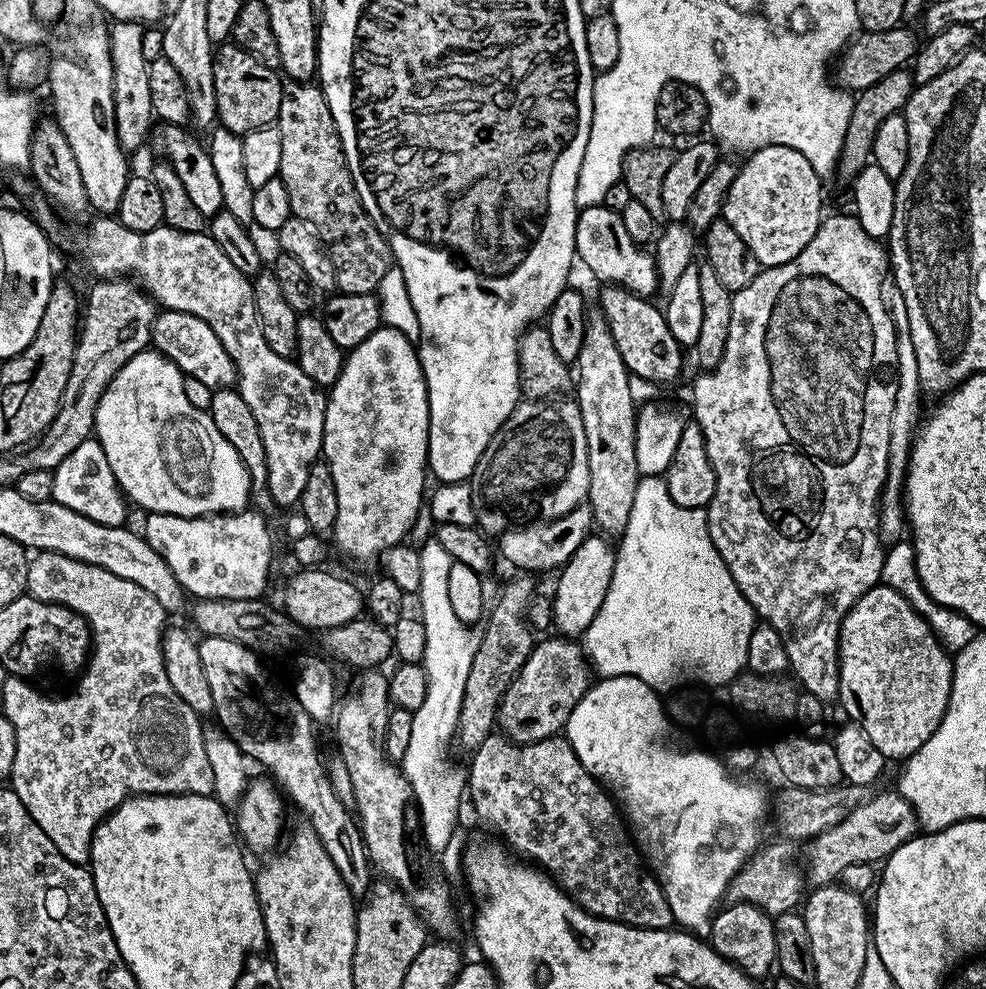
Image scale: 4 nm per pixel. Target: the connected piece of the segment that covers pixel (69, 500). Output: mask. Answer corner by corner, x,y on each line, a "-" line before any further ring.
89,438
63,460
52,472
52,499
62,506
82,514
99,524
121,527
128,516
129,501
120,490
120,483
114,478
114,470
110,470
110,462
106,462
106,450
102,450
100,441

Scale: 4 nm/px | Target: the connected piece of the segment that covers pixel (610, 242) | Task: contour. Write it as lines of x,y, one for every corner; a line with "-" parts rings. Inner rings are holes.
602,204
579,209
576,217
576,254
605,285
619,284
634,294
645,298
655,297
658,292
654,256
647,247
636,244
627,234
621,213

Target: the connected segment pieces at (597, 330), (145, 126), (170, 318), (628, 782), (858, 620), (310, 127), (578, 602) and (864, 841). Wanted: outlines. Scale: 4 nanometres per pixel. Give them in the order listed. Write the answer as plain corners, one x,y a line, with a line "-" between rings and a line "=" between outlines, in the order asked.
589,307
584,322
584,341
574,361
574,399
586,430
586,462
590,466
586,502
592,508
595,527
608,538
623,536
626,522
630,522
630,506
634,506
634,490
642,479
636,453
638,406
630,398
629,375
622,354
618,354
618,346
614,346
606,318
599,307
=
129,20
115,21
109,27
108,37
110,38
110,58
114,66
114,118
116,119
116,133
118,142
125,153
132,154
135,148
140,148
144,144
144,139
149,139
154,128
154,113
150,102
150,78
148,77
148,66
150,61
142,58
142,34
145,25
=
161,311
152,323
151,347
178,365
185,376
198,378
198,382
206,382
206,386
213,390
231,388
237,383
236,367
230,354
226,354
226,346
222,346
218,334
214,334
214,330
194,314
=
606,676
589,687
568,719
566,739
572,744
578,762
603,784
618,805
628,831
644,857
656,881
670,902
673,921
692,932
709,931
714,913
721,907
725,892
753,853
761,847
760,824
764,807
769,807
767,796
756,784
737,778
724,766
723,759
711,756
700,748
682,748
672,742
660,743
658,752
633,752
632,746
642,740
642,732
650,734
654,724
662,738
672,730
668,714
655,688
646,686
636,676
=
881,582
854,602
840,627
839,703
885,758
913,756
946,714
952,662
914,606
=
288,80
284,84
278,127
282,138
282,162
278,179
286,186
286,194
290,194
292,215
306,218
306,222
310,222
318,230
334,262
336,288
340,292
375,293
386,272
394,265
392,251
386,238
374,226
374,222
366,214
358,198
354,178
348,173
348,163
344,157
344,147
340,141
338,126
334,122
334,114
330,114
326,94
319,83
=
589,534
574,550
564,567
559,569
556,580
556,597
552,600
552,616
556,619
557,633
568,638
583,637
584,632
594,622
606,594
610,590
610,582
616,565
616,552
608,544
609,541
600,534
=
899,791
880,792
874,798
865,799
858,807
846,816
838,826
831,827
829,831
813,837
808,843
808,858
811,861
806,867
806,878
811,887
820,887
837,881
840,874
854,864
870,864
882,862
892,855
898,846
905,844
917,833
918,821
913,807
906,802

